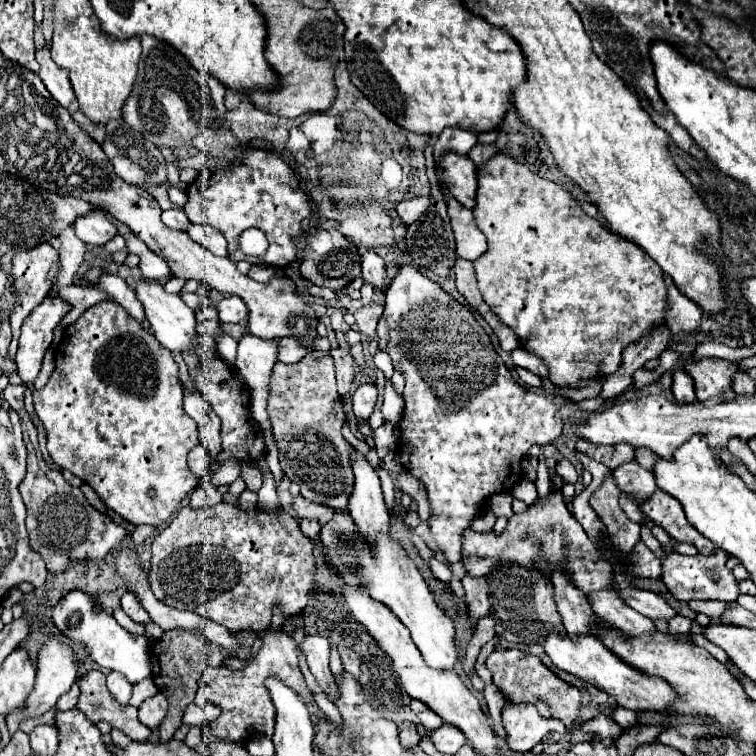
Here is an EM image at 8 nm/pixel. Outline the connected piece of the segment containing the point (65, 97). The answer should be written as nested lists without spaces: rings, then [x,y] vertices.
[[[45,46],[35,52],[35,58],[37,58],[39,66],[41,66],[39,76],[41,76],[43,84],[47,86],[47,90],[51,92],[51,96],[59,104],[63,104],[67,108],[69,102],[75,98],[75,92],[73,92],[73,86],[71,86],[71,80],[69,80],[65,68],[61,68],[61,66],[57,66],[53,62],[49,48],[45,48]]]

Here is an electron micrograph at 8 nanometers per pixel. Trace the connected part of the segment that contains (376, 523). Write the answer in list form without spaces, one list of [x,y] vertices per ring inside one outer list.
[[[355,450],[349,454],[349,460],[355,474],[355,484],[347,508],[357,528],[367,536],[373,536],[373,532],[389,528],[389,510],[383,500],[381,482],[363,454]]]

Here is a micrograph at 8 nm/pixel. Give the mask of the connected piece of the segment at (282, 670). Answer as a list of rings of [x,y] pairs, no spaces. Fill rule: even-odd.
[[[267,628],[261,634],[261,648],[259,648],[257,656],[253,660],[249,660],[245,668],[231,670],[231,668],[225,668],[225,666],[221,666],[221,668],[207,666],[203,670],[201,680],[199,680],[199,692],[197,692],[195,704],[203,706],[203,704],[211,702],[217,708],[221,708],[221,714],[219,714],[219,718],[204,724],[202,729],[203,736],[207,738],[213,735],[219,740],[241,742],[241,744],[247,742],[249,736],[253,736],[257,732],[261,732],[265,736],[273,736],[273,724],[275,724],[273,704],[269,700],[267,688],[263,686],[265,676],[271,676],[271,674],[281,676],[281,680],[285,680],[285,684],[293,686],[307,706],[315,704],[313,694],[307,688],[307,684],[303,680],[303,674],[299,670],[297,652],[295,650],[297,650],[297,642],[283,628],[277,628],[277,630]]]

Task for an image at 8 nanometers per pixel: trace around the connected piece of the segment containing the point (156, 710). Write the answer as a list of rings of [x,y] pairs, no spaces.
[[[157,692],[139,706],[139,722],[145,724],[147,728],[157,728],[165,718],[165,712],[167,712],[167,700],[165,696],[161,696],[161,692]]]

